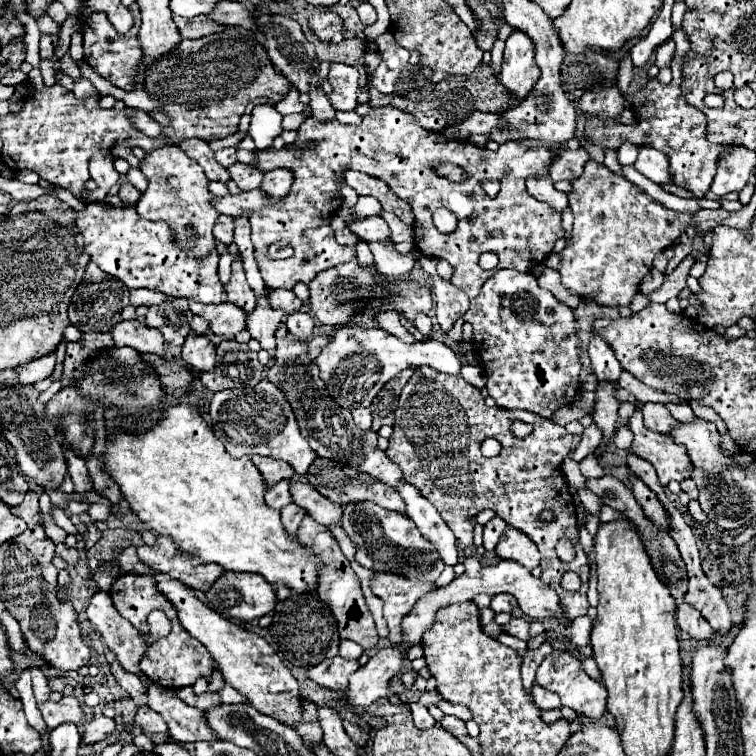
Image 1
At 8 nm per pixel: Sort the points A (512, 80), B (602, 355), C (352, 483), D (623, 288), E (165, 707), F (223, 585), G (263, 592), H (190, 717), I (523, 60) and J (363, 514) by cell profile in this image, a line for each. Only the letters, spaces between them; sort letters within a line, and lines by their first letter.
A I
B
C
D
E H
F G
J

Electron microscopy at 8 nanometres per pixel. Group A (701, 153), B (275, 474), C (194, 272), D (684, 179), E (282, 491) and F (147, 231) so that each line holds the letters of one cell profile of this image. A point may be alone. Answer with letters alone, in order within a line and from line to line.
A D
B
C F
E

